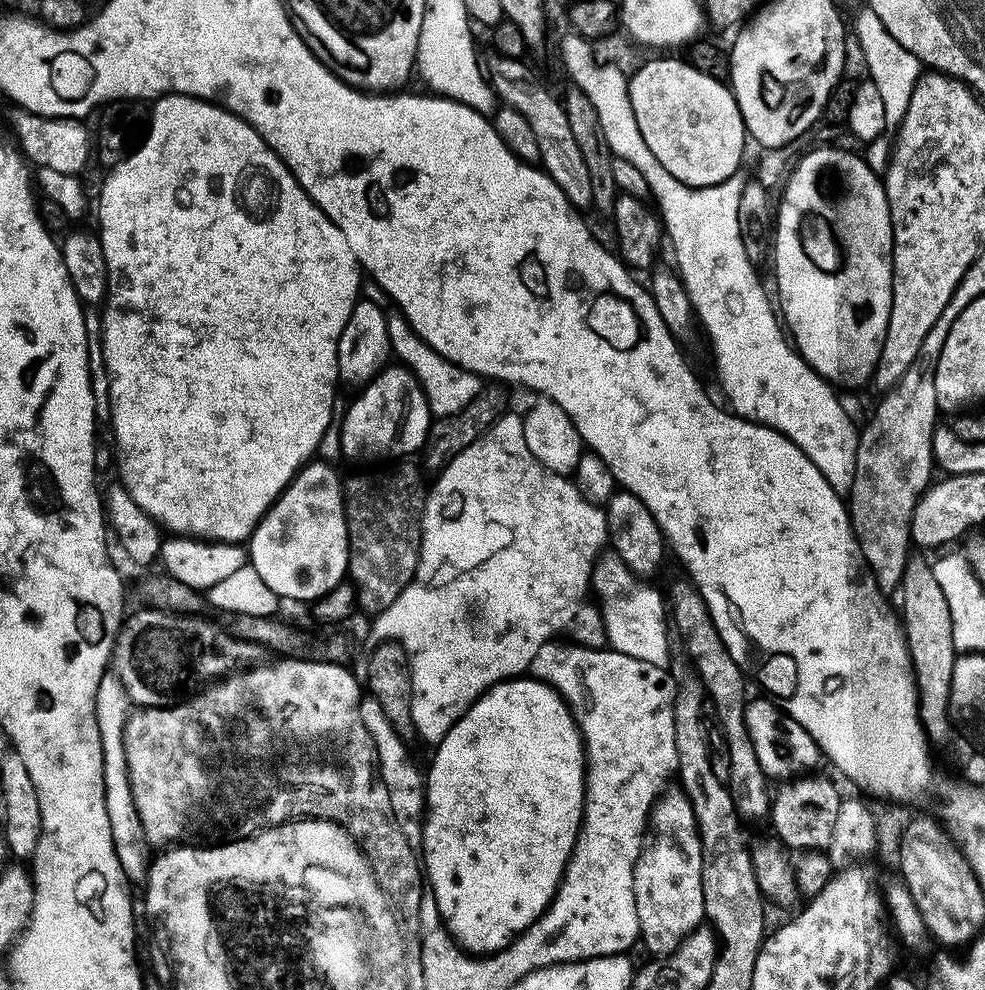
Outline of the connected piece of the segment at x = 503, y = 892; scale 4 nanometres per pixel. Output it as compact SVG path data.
M513 678L492 685L459 722L444 736L435 749L432 769L426 772L426 819L423 821L424 842L422 845L422 864L426 869L426 880L430 885L430 896L438 910L441 921L449 936L476 958L495 954L508 947L520 933L525 932L535 920L545 912L556 896L556 890L568 869L568 860L576 840L580 836L580 823L584 820L584 801L586 799L586 757L584 738L568 704L549 684L535 678Z

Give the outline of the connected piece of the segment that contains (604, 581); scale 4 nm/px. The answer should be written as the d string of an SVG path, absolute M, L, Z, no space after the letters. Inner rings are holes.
M611 550L605 551L592 566L591 591L596 592L595 599L598 601L600 616L604 619L604 634L606 644L611 651L621 652L635 660L650 662L650 666L668 668L668 624L664 621L666 616L666 600L659 592L651 588L651 583L641 582L636 575L618 558L618 554Z

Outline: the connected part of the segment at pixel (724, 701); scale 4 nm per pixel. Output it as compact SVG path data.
M681 578L669 592L666 592L666 596L670 601L671 615L672 612L676 615L676 624L680 627L681 634L688 639L688 652L696 662L694 668L704 684L707 699L711 703L712 700L716 703L716 712L720 715L719 727L724 733L728 750L726 787L732 793L732 801L736 804L737 813L745 821L756 820L759 816L767 817L770 812L770 788L768 792L770 780L764 775L758 754L754 752L754 742L750 742L750 734L746 730L745 673L734 662L734 658L730 658L703 598L687 579Z

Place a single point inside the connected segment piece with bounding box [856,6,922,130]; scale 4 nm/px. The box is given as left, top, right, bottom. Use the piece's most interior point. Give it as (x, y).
(895, 71)

